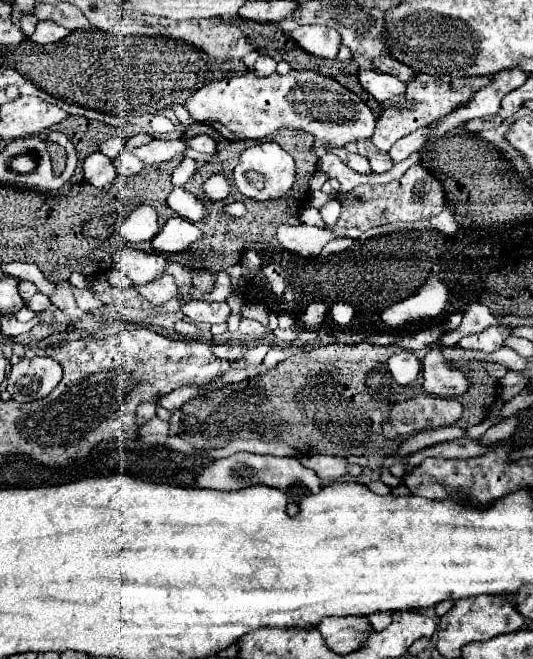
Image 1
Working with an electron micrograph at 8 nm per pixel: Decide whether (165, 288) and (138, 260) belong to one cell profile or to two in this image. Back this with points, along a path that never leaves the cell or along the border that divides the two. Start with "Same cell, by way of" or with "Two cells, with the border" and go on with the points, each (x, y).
Two cells, with the border (136, 287), (141, 287), (145, 284), (153, 283), (159, 276), (162, 276), (164, 273), (166, 273)

